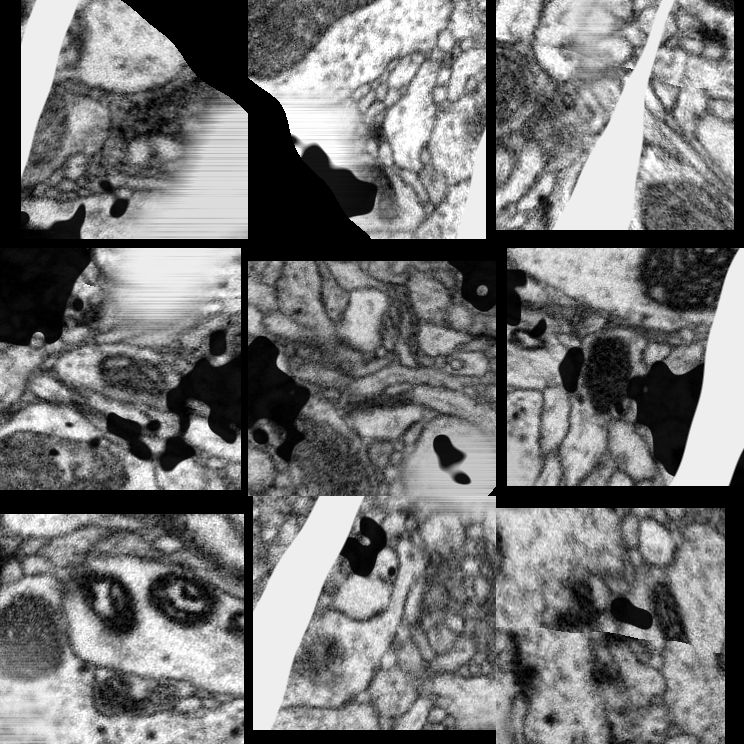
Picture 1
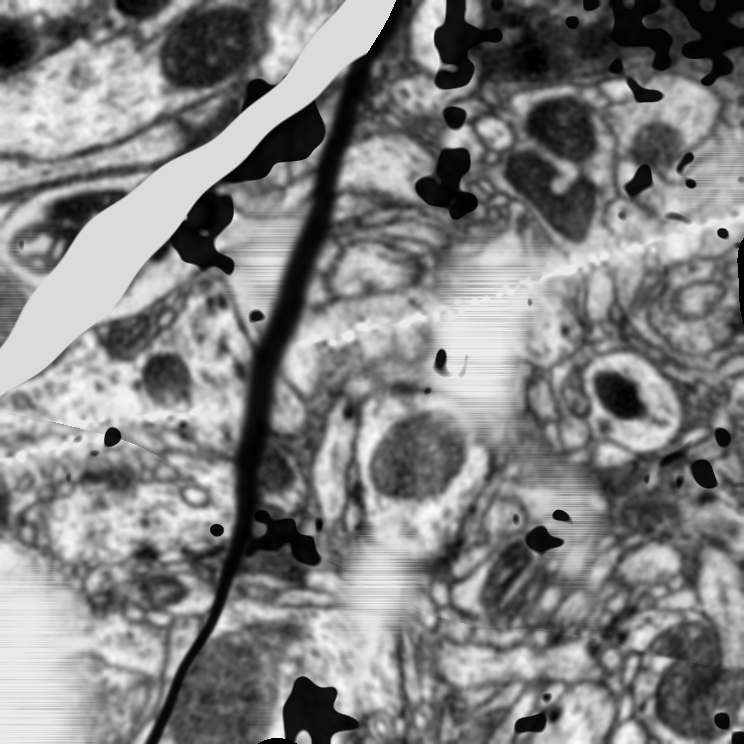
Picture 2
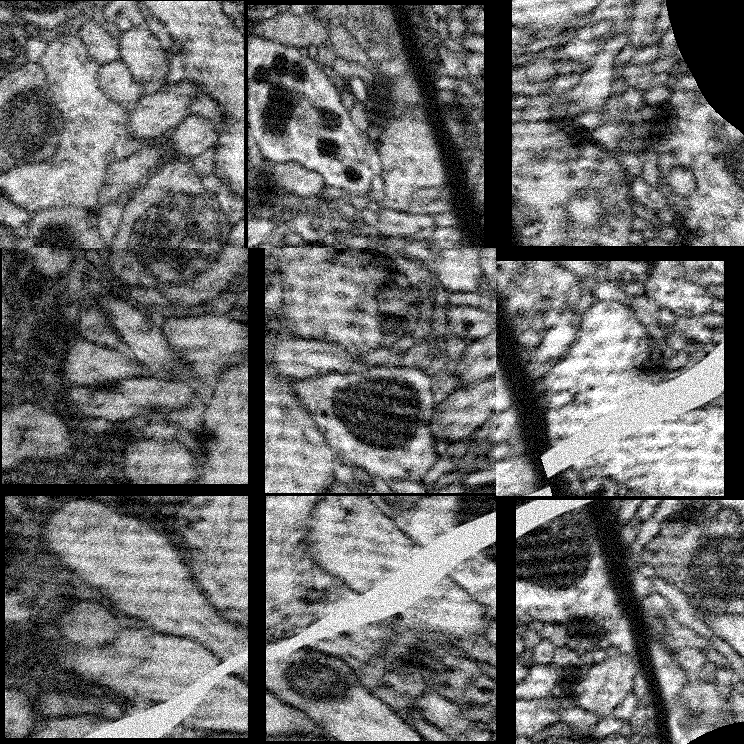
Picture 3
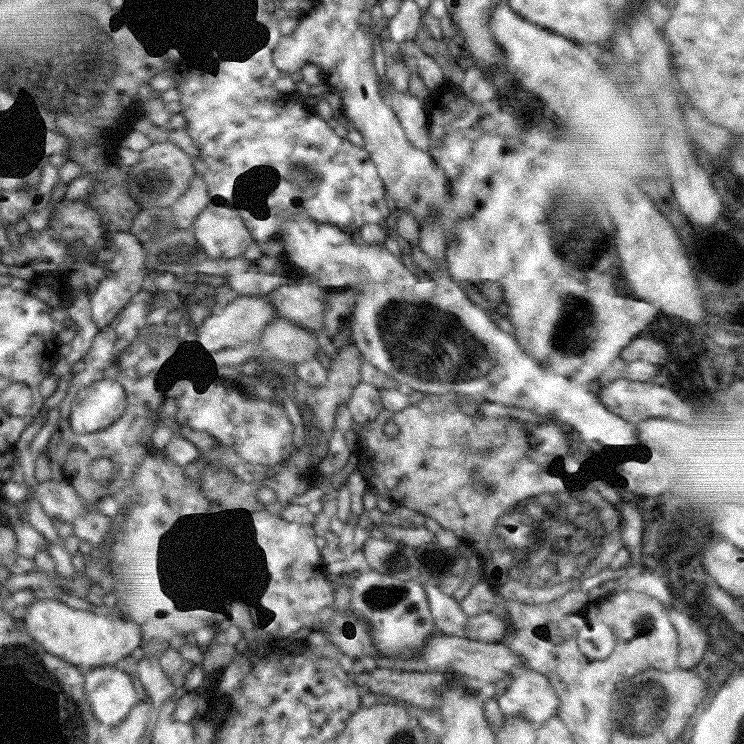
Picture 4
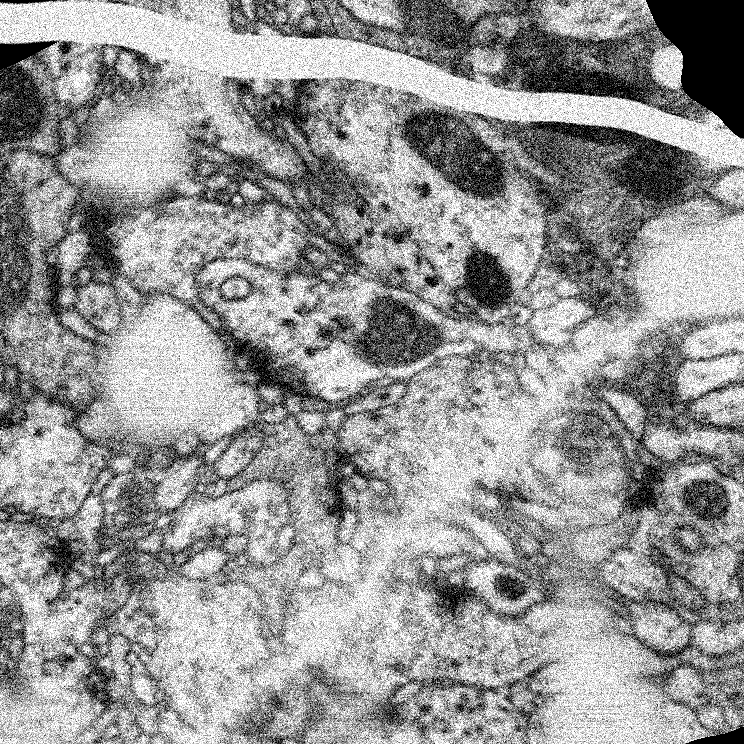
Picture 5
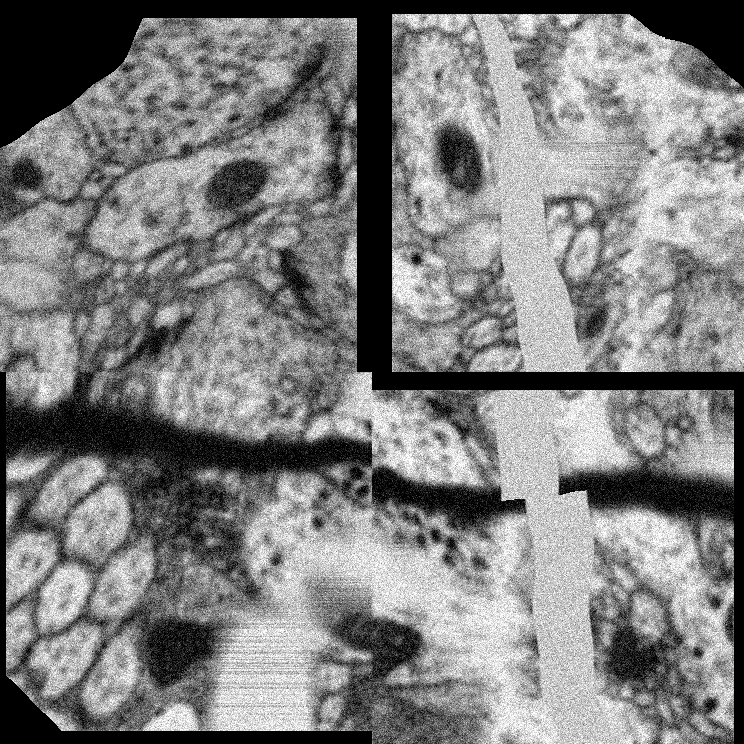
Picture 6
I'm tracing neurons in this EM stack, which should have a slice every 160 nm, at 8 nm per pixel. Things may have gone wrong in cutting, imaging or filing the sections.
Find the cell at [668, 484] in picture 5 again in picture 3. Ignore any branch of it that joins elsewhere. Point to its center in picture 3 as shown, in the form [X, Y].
[95, 133]

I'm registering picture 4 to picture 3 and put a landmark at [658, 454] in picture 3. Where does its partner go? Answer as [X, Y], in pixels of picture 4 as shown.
[40, 188]

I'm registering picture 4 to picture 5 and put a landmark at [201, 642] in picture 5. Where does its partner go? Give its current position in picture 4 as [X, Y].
[141, 509]

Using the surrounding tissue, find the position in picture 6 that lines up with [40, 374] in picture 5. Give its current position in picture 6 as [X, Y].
[720, 311]

